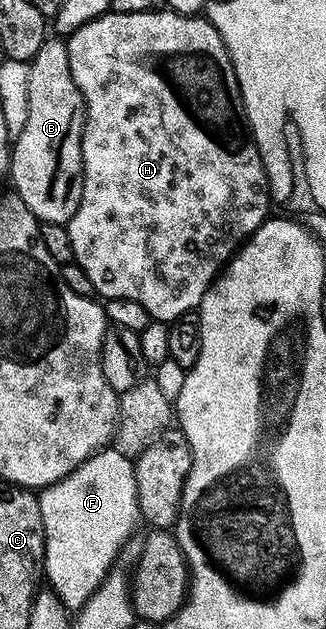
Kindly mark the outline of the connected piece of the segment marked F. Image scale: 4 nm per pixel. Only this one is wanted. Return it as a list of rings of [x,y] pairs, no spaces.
[[[109,446],[102,451],[94,452],[91,458],[87,458],[79,467],[75,470],[71,470],[71,474],[67,474],[59,482],[40,489],[41,513],[43,514],[43,526],[45,527],[45,562],[43,565],[43,576],[46,581],[49,579],[48,587],[61,599],[61,603],[65,605],[66,609],[79,610],[89,601],[91,594],[95,594],[97,587],[105,581],[106,576],[109,575],[111,569],[116,565],[113,563],[116,562],[117,555],[121,552],[121,547],[128,542],[129,535],[136,530],[137,524],[139,525],[141,511],[139,510],[139,502],[137,501],[137,487],[135,486],[133,466],[134,461],[130,459],[130,457],[119,454],[116,448]]]

